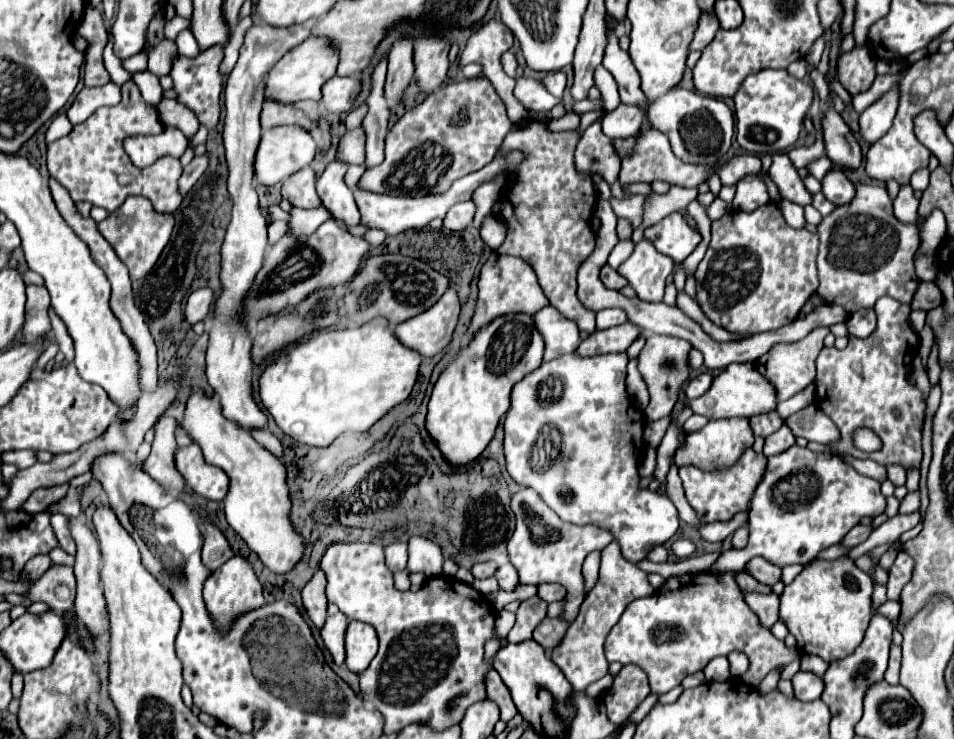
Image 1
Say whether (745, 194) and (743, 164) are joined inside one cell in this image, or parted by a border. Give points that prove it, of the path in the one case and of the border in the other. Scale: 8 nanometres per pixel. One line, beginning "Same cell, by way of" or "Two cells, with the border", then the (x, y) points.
Two cells, with the border (735, 186), (742, 179), (748, 178), (749, 176), (756, 176), (766, 184), (771, 200)

